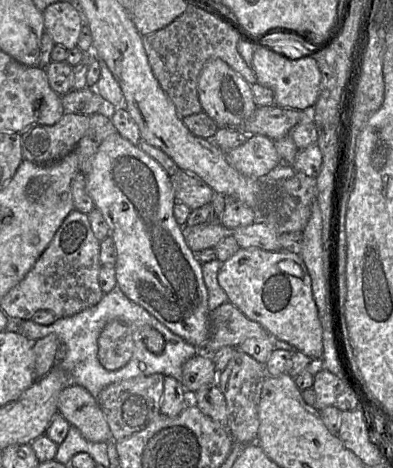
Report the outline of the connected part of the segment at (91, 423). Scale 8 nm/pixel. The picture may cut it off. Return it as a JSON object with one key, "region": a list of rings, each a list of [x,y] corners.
{"region":[[[69,383],[58,398],[58,413],[93,443],[112,440],[110,428],[97,402],[84,387]]]}

